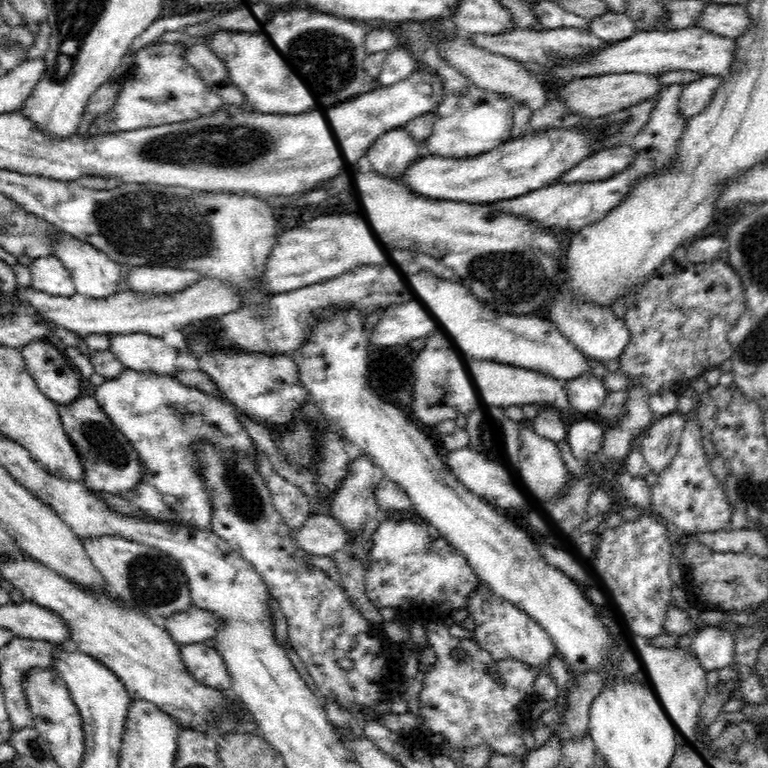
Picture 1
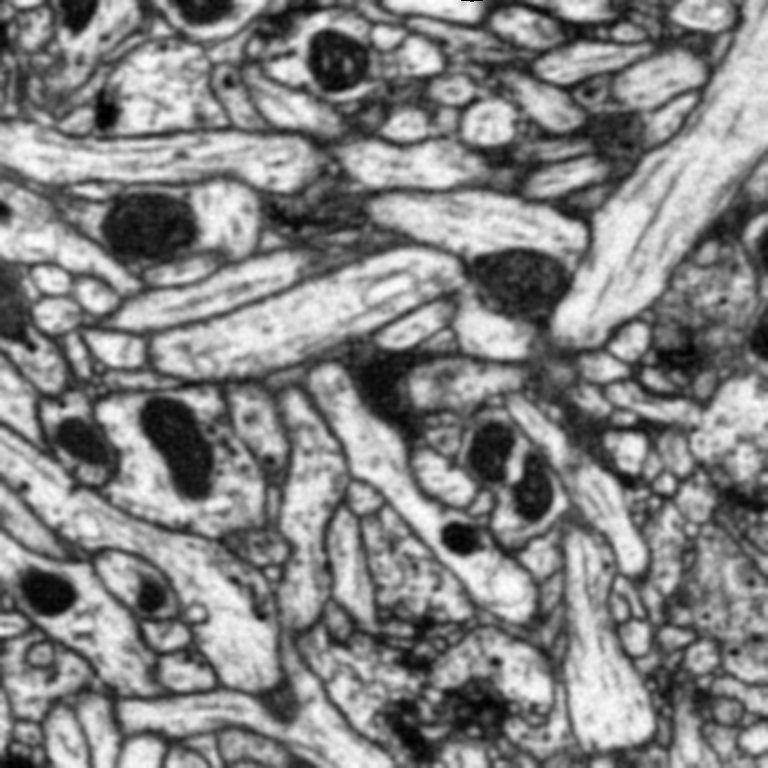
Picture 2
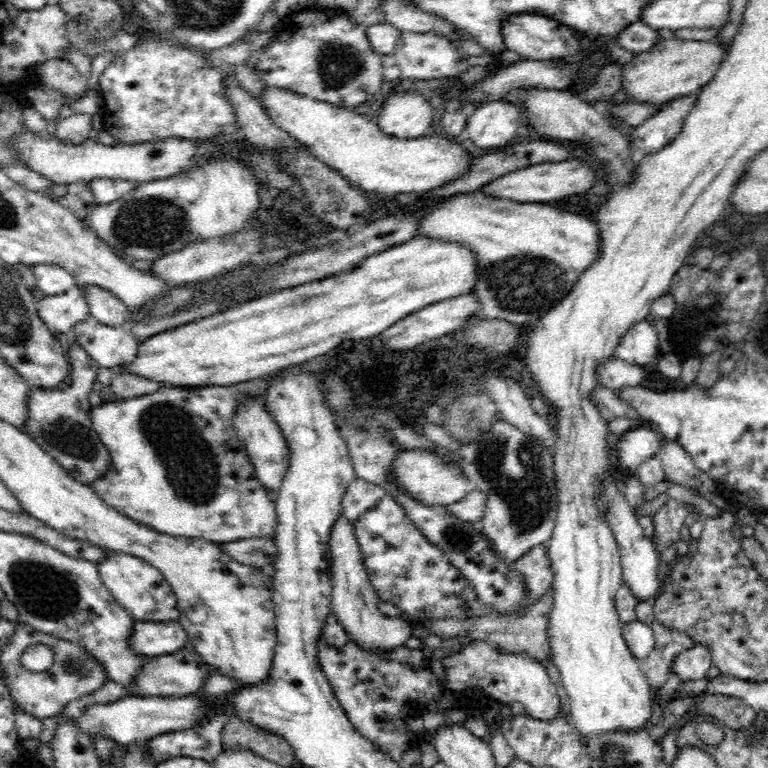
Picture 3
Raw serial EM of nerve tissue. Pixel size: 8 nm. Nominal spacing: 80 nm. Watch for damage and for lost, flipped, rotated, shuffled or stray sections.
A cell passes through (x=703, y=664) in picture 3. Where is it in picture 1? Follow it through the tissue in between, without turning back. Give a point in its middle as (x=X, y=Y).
(x=714, y=646)

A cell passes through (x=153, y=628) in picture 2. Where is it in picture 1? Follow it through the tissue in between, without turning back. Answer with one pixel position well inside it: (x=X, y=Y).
(x=194, y=625)

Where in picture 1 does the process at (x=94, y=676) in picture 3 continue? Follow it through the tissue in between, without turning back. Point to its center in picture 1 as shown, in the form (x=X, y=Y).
(x=14, y=659)

